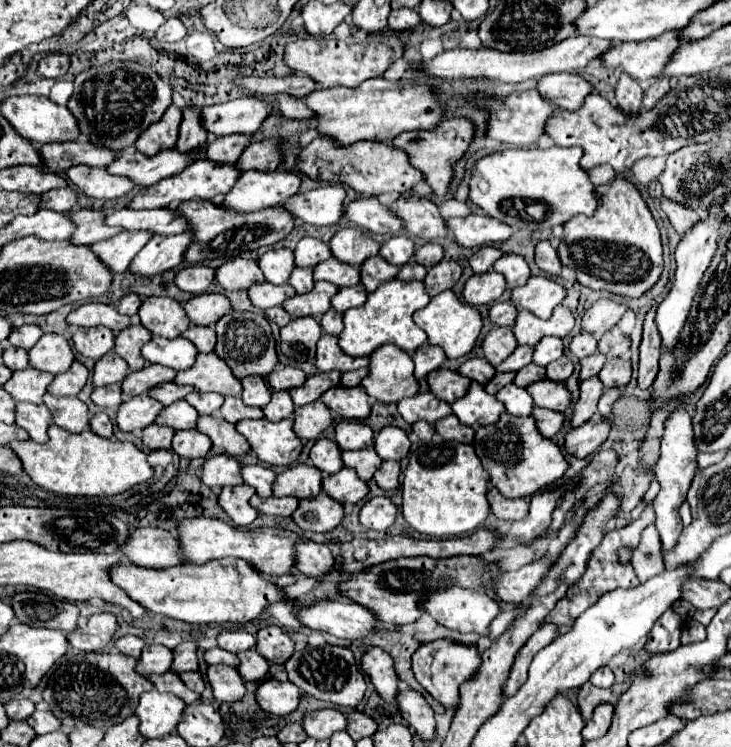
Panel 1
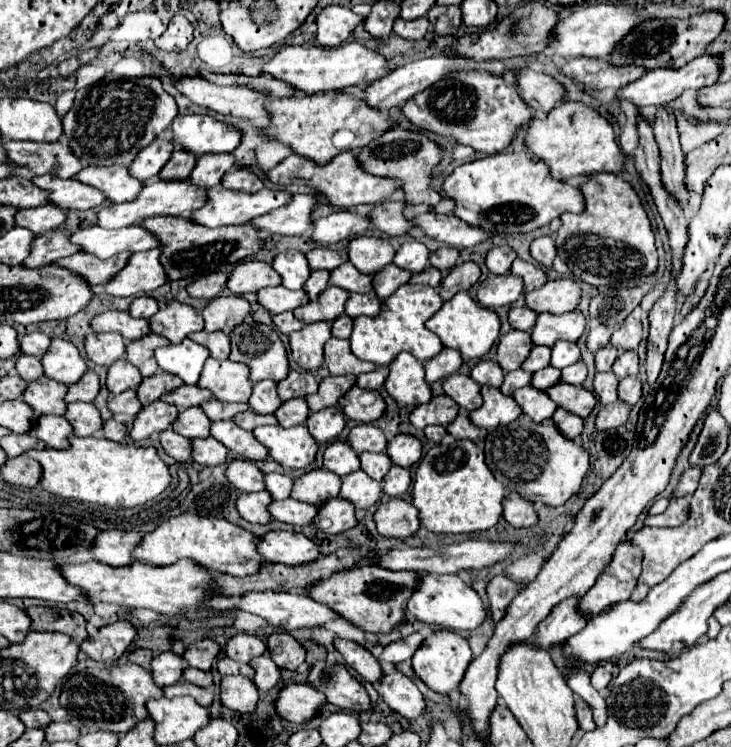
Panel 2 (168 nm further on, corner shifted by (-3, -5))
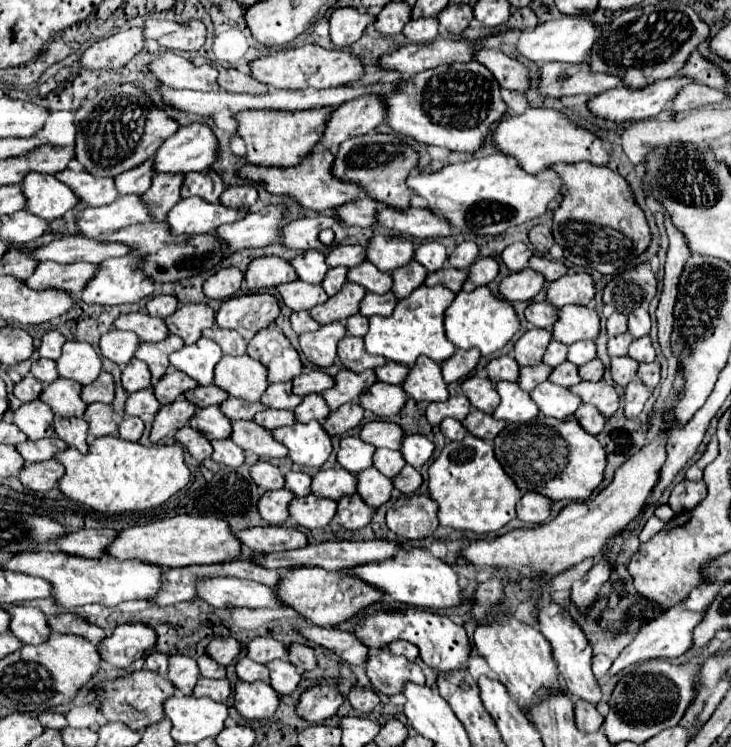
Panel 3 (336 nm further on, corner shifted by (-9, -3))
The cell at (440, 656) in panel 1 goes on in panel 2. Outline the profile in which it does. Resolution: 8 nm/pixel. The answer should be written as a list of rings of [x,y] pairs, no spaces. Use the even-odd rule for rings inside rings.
[[[436,630],[434,634],[430,634],[422,646],[416,650],[416,654],[412,656],[412,664],[414,664],[414,670],[416,674],[422,678],[422,682],[442,694],[442,696],[448,696],[452,694],[454,690],[458,690],[458,684],[468,668],[472,660],[472,650],[468,646],[468,640],[456,632],[448,632],[448,630]]]

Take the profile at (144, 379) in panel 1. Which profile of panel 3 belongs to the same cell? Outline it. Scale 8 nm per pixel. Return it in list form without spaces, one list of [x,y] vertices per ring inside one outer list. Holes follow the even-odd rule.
[[[172,370],[166,376],[160,378],[160,382],[154,386],[154,394],[158,398],[160,404],[172,404],[174,400],[178,400],[186,390],[196,388],[198,382],[192,380],[190,376],[186,376],[184,372]]]

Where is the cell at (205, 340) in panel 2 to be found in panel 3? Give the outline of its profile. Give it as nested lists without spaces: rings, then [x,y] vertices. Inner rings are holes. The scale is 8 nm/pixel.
[[[214,326],[214,328],[204,330],[204,336],[218,342],[224,354],[230,354],[230,356],[246,354],[246,340],[236,330],[224,330],[224,328]]]

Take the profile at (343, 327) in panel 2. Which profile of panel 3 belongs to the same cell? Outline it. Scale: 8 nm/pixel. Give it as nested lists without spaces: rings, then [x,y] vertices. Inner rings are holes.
[[[354,314],[346,320],[346,330],[350,336],[366,336],[368,332],[368,318],[362,314]]]

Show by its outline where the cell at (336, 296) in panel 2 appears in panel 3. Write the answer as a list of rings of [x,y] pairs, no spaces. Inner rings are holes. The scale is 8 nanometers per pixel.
[[[346,282],[346,286],[342,286],[342,290],[336,296],[332,296],[324,304],[314,306],[310,310],[310,314],[318,324],[330,324],[336,320],[344,322],[346,318],[358,314],[364,294],[366,294],[366,290],[360,284]]]

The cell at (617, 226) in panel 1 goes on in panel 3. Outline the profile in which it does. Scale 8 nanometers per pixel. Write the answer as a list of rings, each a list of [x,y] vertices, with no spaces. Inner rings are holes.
[[[576,162],[576,164],[552,164],[550,170],[554,170],[562,180],[562,200],[560,206],[554,210],[554,226],[552,236],[556,244],[564,248],[564,258],[570,260],[576,266],[594,268],[600,274],[616,274],[618,270],[624,270],[630,266],[650,244],[650,228],[646,224],[646,216],[640,210],[640,206],[634,202],[634,196],[630,192],[628,182],[612,172],[608,166],[594,166],[590,162]]]

